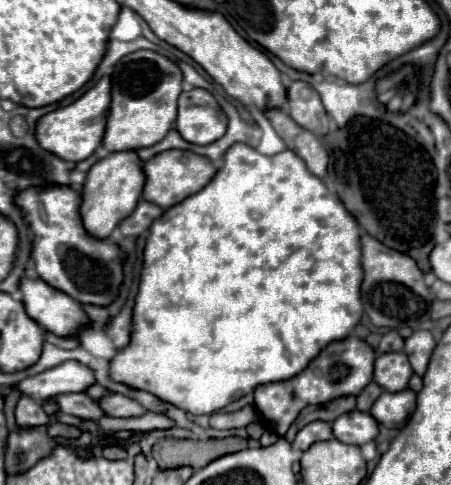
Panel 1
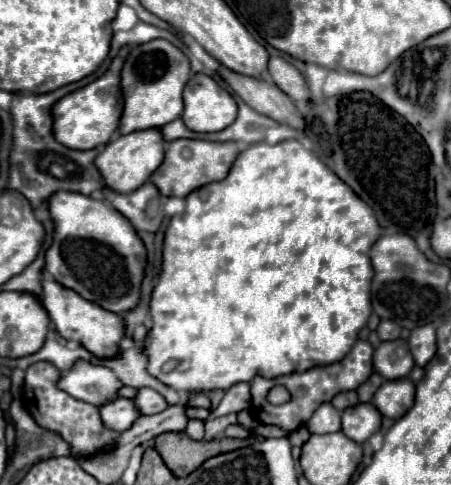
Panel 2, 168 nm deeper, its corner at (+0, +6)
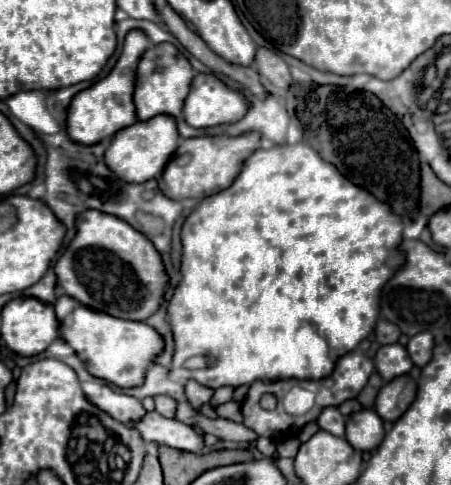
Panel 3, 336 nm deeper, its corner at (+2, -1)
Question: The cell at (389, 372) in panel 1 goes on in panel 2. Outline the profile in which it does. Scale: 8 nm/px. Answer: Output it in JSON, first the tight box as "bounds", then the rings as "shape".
{"bounds":[374,339,414,379],"shape":[[[404,339],[384,341],[374,351],[374,369],[384,379],[402,379],[402,377],[408,377],[412,367],[414,367],[414,359],[412,359],[408,343]]]}

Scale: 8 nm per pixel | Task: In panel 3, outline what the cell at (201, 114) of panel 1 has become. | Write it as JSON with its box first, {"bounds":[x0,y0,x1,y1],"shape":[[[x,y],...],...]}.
{"bounds":[182,74,246,128],"shape":[[[196,74],[182,114],[192,128],[212,128],[238,122],[246,114],[246,108],[246,98],[226,88],[216,76]]]}

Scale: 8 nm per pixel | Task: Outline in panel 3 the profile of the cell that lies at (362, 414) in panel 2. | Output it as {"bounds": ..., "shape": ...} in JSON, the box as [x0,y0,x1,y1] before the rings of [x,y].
{"bounds":[346,410,384,452],"shape":[[[360,410],[346,420],[346,440],[356,450],[372,452],[384,438],[382,418],[374,410]]]}

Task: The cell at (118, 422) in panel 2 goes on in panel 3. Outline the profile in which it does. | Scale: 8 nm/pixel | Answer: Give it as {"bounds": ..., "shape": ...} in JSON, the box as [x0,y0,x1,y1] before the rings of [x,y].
{"bounds":[128,412,202,452],"shape":[[[146,412],[140,420],[128,422],[128,426],[136,428],[144,442],[156,442],[156,444],[164,444],[188,452],[198,452],[202,448],[202,440],[192,426],[182,424],[174,418],[170,420],[158,416],[158,412]]]}

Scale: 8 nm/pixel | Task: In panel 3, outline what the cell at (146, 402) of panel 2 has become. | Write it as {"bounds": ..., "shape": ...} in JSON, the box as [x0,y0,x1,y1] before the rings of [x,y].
{"bounds":[154,396,176,418],"shape":[[[154,396],[156,400],[156,412],[164,418],[172,418],[176,412],[176,400],[172,400],[170,396]]]}

